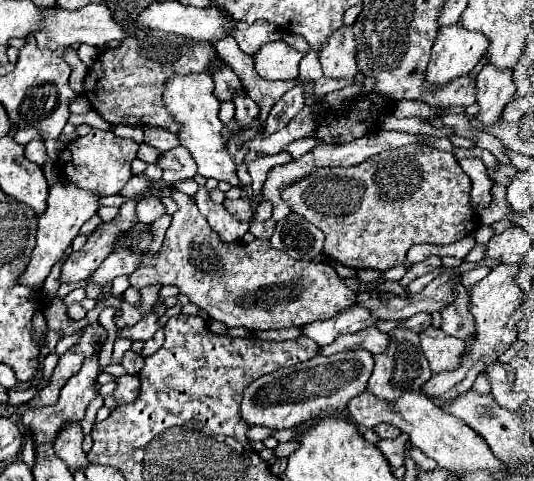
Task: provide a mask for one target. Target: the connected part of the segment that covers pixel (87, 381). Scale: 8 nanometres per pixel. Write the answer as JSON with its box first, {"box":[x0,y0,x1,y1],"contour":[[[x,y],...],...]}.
{"box":[23,354,99,448],"contour":[[[93,354],[91,358],[87,358],[83,362],[83,368],[75,376],[71,376],[67,380],[67,384],[61,388],[61,394],[59,394],[59,398],[57,398],[55,404],[51,404],[51,406],[35,406],[35,408],[29,408],[23,414],[23,424],[29,430],[29,434],[31,434],[33,442],[35,442],[35,448],[39,444],[51,444],[57,438],[57,434],[63,430],[65,424],[77,424],[77,422],[81,422],[81,418],[85,416],[85,408],[97,396],[97,390],[93,388],[93,382],[97,380],[97,372],[99,372],[97,354]]]}

